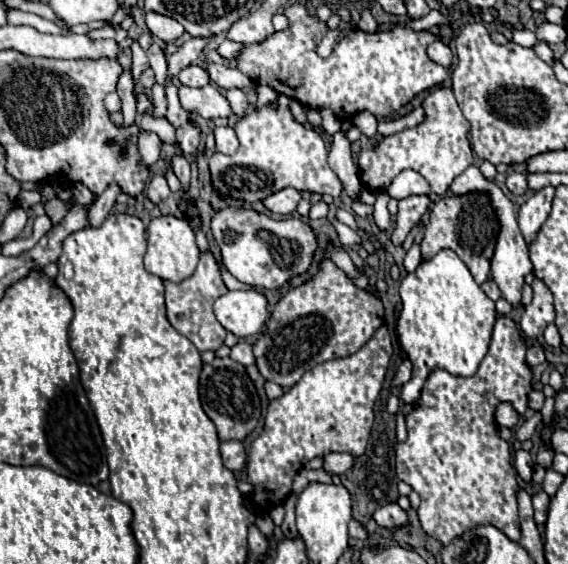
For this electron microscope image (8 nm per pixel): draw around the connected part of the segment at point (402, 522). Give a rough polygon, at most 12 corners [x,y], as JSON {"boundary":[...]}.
{"boundary":[[397,503],[379,507],[373,519],[379,527],[409,525],[407,513]]}

